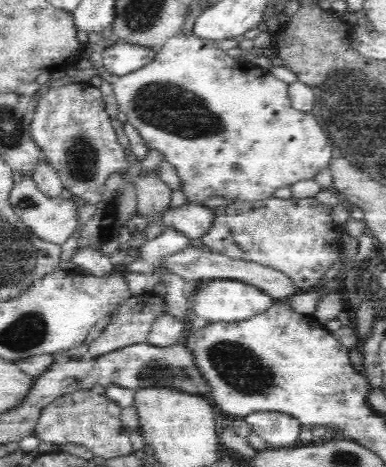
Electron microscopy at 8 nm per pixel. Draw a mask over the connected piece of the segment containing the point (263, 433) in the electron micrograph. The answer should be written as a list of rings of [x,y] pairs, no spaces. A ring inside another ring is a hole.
[[[258,412],[243,418],[256,435],[268,443],[269,448],[280,449],[299,444],[301,425],[298,419],[285,413]]]

